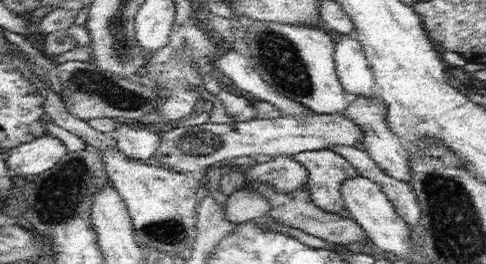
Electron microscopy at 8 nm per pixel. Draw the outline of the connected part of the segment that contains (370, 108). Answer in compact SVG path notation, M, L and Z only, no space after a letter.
M366 96L351 98L351 103L345 109L344 114L354 123L361 125L366 151L383 173L393 179L410 184L409 157L411 150L406 148L402 139L390 129L387 120L387 105L382 98L378 96L376 98L367 98Z

